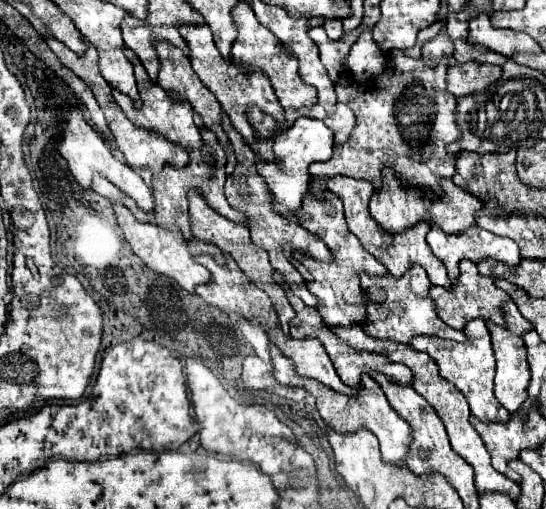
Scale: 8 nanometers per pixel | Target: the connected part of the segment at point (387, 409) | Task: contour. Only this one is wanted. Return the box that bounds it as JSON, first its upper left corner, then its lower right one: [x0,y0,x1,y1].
[270,345,412,467]

